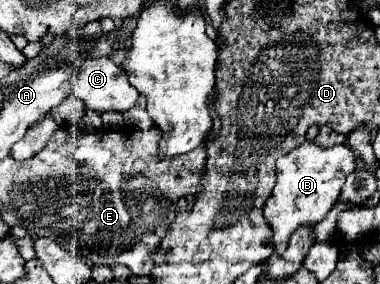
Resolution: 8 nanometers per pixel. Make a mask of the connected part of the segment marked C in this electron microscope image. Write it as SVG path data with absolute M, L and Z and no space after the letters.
M88 56L88 58L84 58L82 64L74 66L72 82L74 82L76 96L84 102L84 106L86 108L92 108L92 110L96 110L100 114L102 112L108 112L108 110L126 112L138 100L138 90L134 86L130 86L126 72L120 70L108 56L102 56L102 58Z

